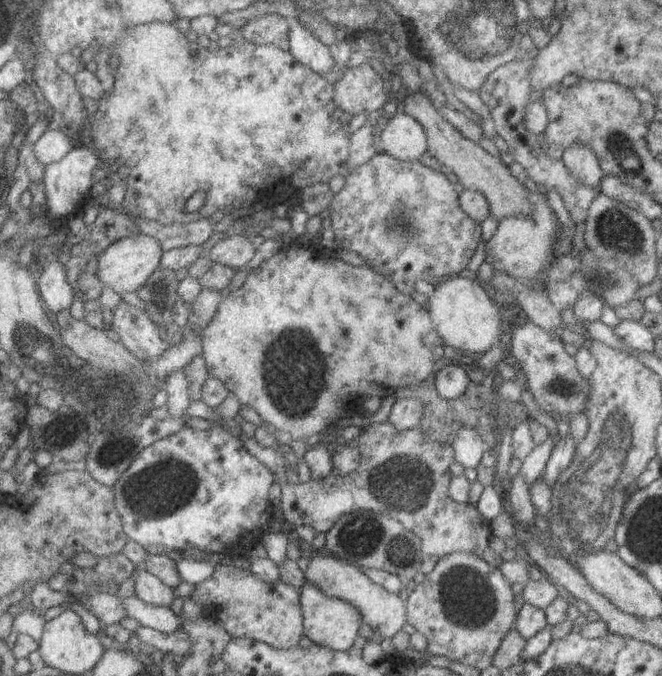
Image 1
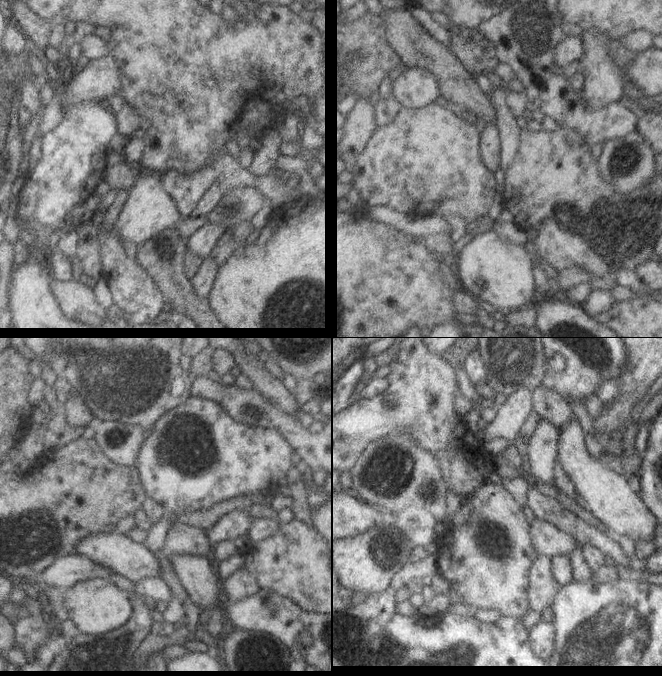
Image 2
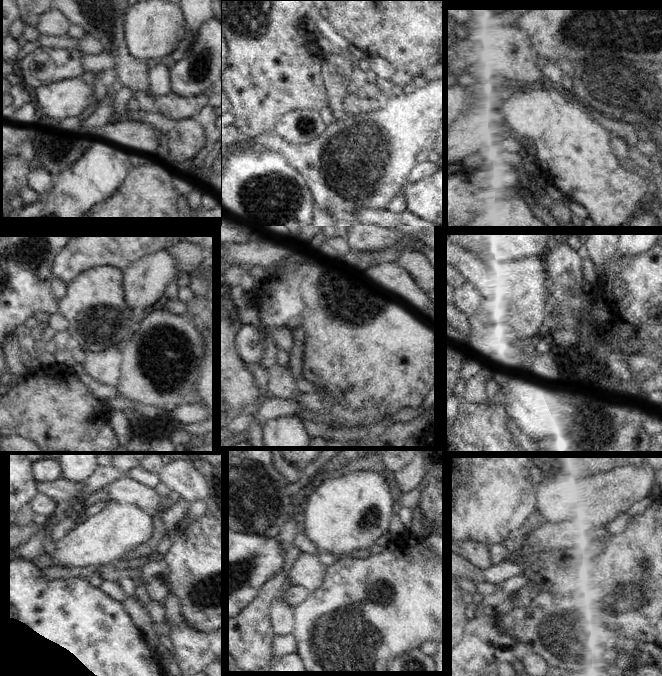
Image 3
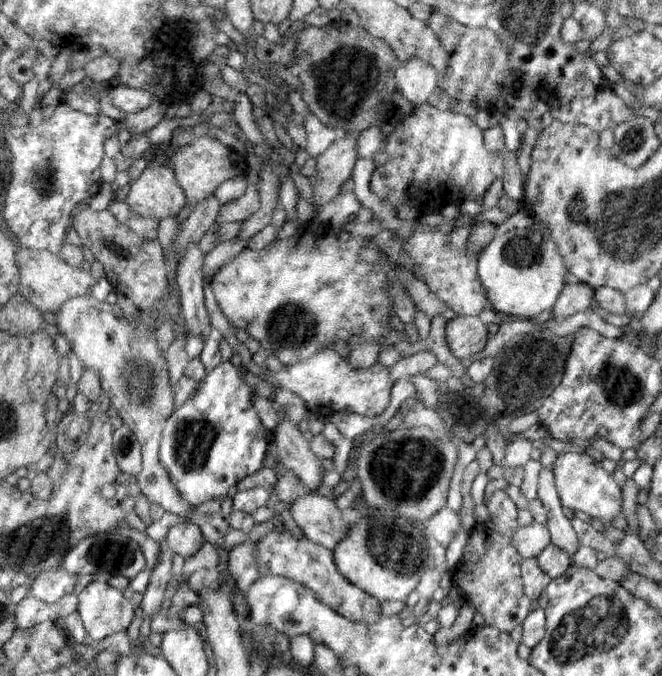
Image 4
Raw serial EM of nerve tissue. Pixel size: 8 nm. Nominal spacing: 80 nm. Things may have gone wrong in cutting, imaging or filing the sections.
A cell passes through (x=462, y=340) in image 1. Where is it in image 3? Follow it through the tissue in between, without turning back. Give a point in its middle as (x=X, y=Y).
(x=345, y=513)

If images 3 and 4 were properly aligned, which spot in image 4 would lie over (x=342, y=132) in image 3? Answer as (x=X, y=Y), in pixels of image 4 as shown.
(x=119, y=405)

